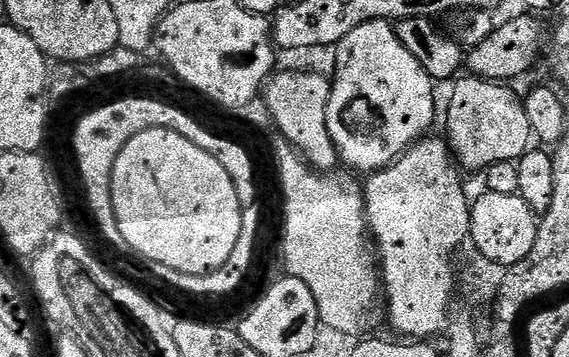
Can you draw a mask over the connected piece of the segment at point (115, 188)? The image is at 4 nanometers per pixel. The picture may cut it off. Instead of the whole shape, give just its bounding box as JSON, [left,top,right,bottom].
[112,127,245,275]

